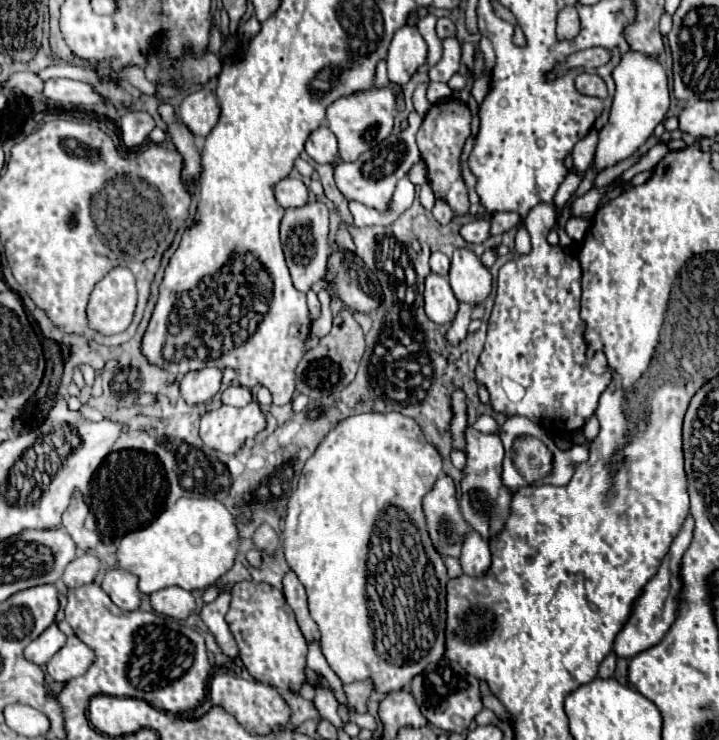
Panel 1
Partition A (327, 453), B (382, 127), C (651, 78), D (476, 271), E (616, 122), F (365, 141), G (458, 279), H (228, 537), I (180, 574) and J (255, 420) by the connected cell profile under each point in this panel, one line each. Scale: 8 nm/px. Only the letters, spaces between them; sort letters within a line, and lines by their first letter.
A
B F
C E
D G
H I
J

